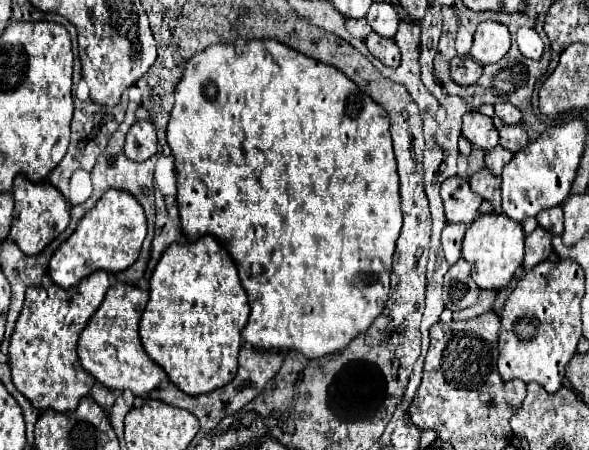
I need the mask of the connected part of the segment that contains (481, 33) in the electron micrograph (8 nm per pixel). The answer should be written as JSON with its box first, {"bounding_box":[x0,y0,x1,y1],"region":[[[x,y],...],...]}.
{"bounding_box":[471,20,511,64],"region":[[[487,20],[481,22],[475,32],[471,56],[481,64],[499,62],[507,54],[509,46],[511,46],[511,36],[507,26]]]}

